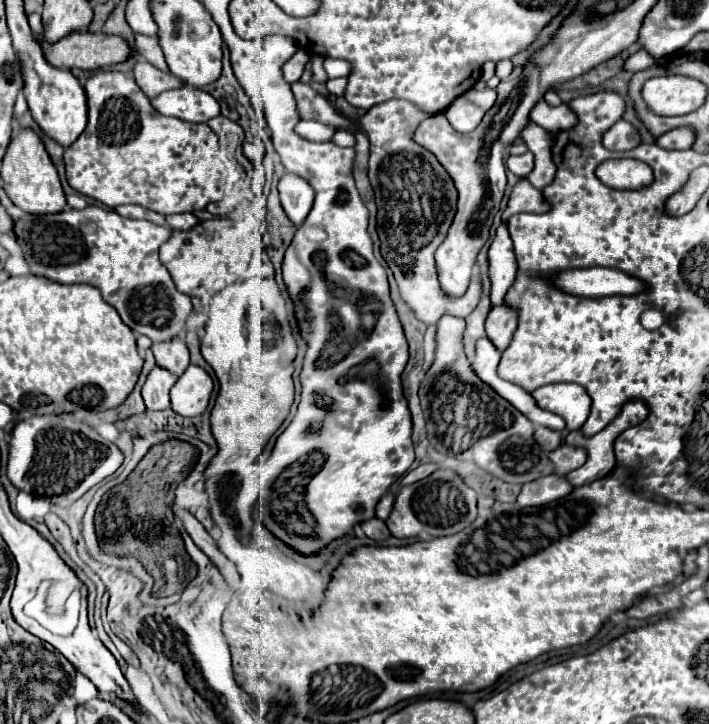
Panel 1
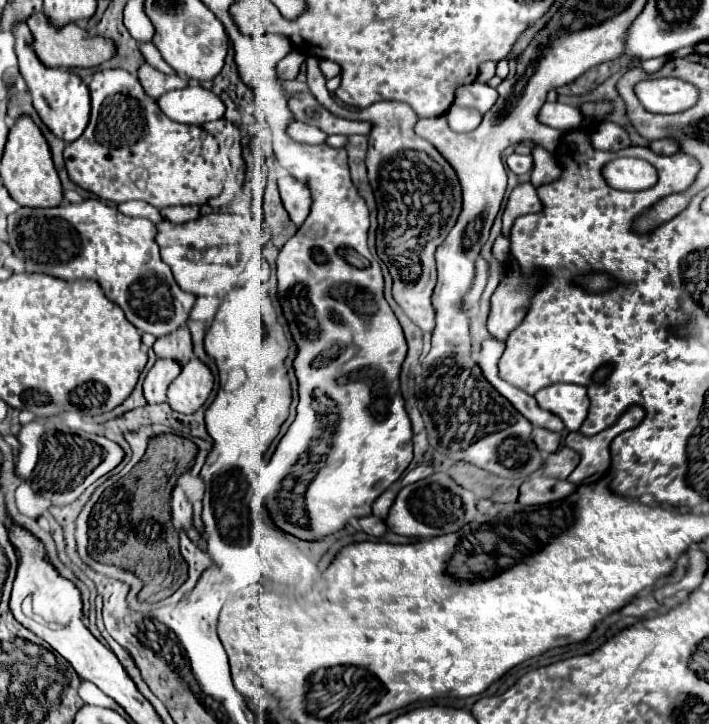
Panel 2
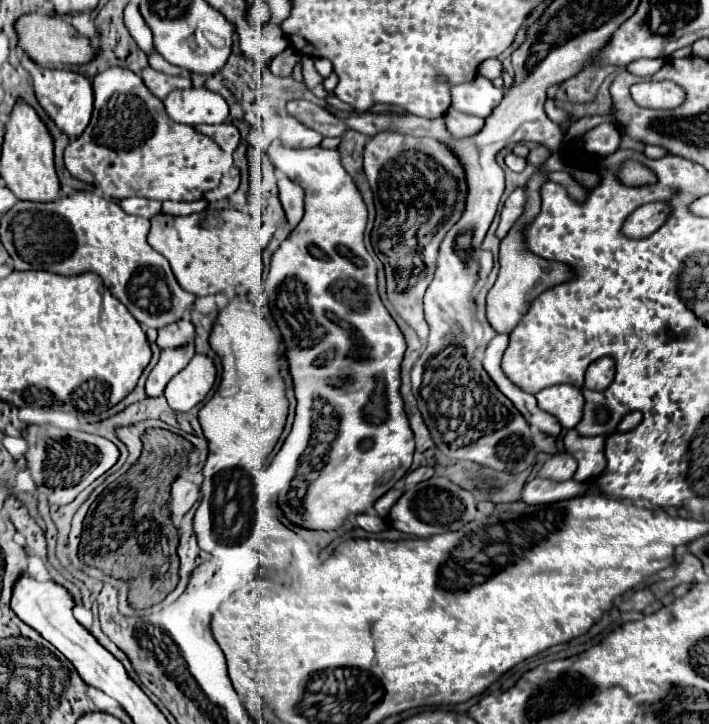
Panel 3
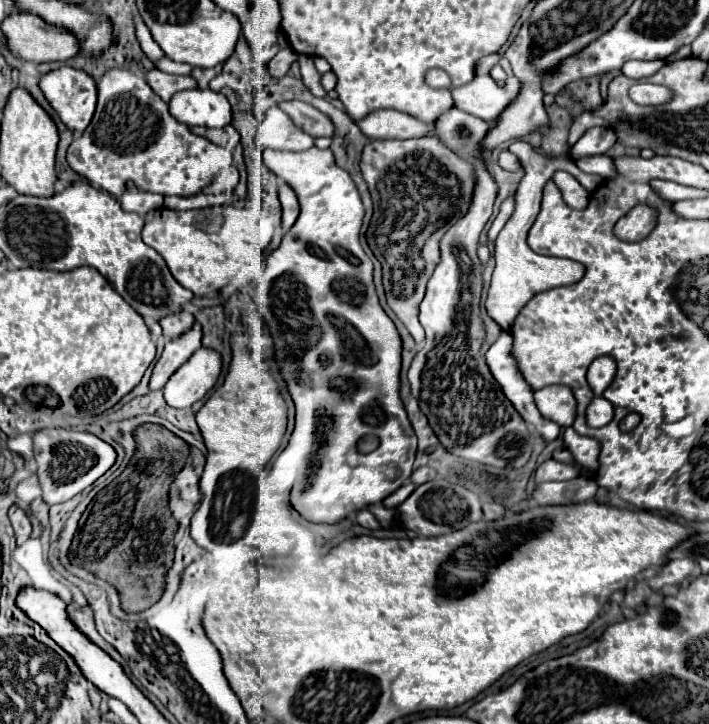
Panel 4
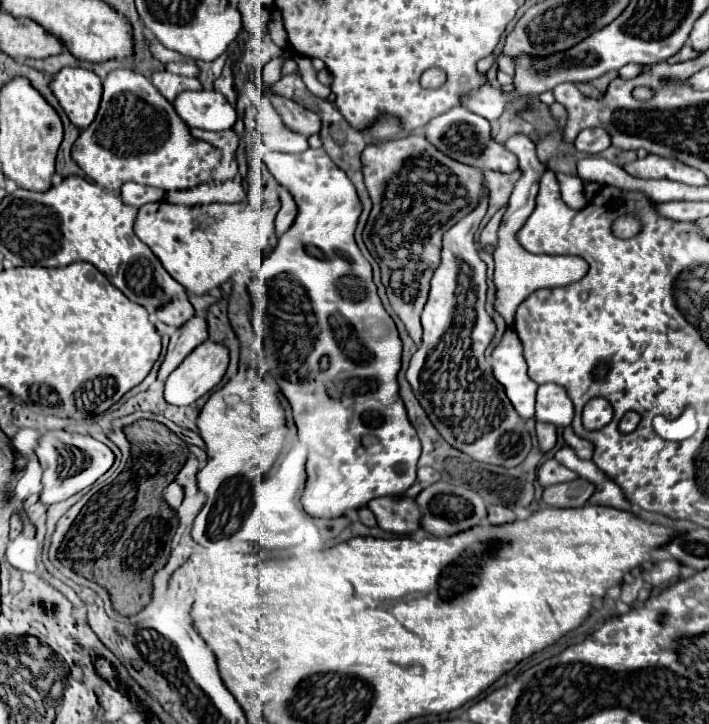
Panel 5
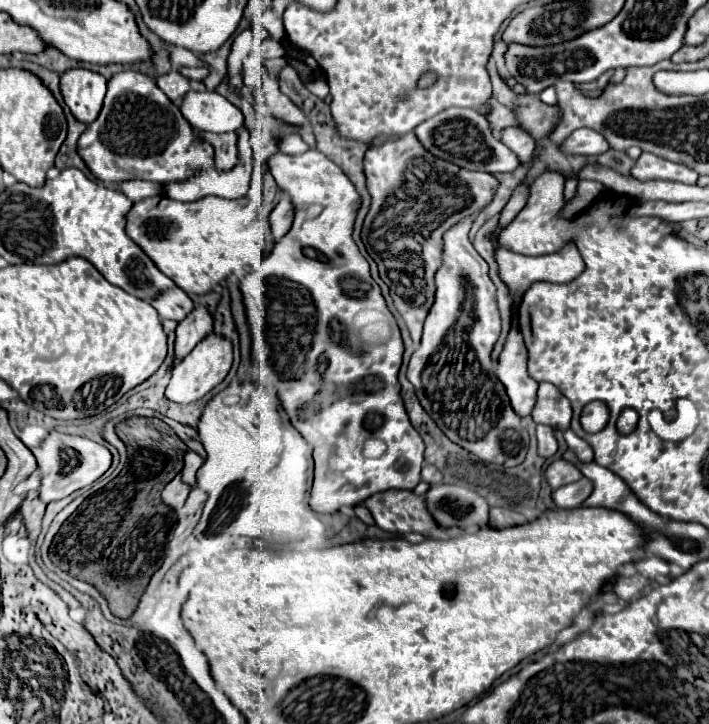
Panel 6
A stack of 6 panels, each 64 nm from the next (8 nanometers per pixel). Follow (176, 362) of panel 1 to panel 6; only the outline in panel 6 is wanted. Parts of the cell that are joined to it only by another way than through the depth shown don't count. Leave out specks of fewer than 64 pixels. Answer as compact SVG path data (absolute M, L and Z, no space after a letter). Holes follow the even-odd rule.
M180 288L164 290L164 294L158 294L156 298L152 298L152 306L158 310L160 318L170 318L176 322L184 320L186 314L192 312L194 308L190 296Z

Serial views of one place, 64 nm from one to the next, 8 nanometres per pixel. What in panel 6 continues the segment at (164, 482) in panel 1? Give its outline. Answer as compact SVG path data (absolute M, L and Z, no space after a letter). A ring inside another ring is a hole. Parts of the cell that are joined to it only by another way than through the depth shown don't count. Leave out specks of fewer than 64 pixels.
M132 416L116 426L116 434L126 444L130 462L62 524L48 556L70 576L98 588L116 618L130 618L154 574L154 556L158 570L166 556L168 536L178 522L172 508L160 500L160 492L182 470L188 448L158 418Z

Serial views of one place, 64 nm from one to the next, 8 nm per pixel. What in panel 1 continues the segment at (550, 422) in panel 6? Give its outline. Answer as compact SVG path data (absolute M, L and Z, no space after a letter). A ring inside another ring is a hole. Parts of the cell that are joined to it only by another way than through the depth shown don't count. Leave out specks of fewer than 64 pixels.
M548 384L532 396L540 408L562 416L568 430L580 430L590 414L590 396L580 384Z

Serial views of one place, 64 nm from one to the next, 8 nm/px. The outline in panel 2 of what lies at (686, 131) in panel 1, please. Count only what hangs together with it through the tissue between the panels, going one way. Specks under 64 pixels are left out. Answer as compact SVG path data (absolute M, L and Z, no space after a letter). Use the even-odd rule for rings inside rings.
M656 140L650 144L650 148L654 150L654 154L674 154L678 152L678 144L674 140Z

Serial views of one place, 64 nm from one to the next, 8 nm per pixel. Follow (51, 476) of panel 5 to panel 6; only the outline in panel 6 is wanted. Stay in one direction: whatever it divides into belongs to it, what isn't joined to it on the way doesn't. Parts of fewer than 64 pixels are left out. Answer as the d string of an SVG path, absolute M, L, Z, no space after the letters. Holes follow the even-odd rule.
M50 432L50 436L38 448L32 448L32 454L36 456L38 470L42 474L40 500L46 504L52 500L66 498L68 494L90 486L112 464L112 454L102 444L82 438L82 436L70 436L70 434L60 434L60 432Z

